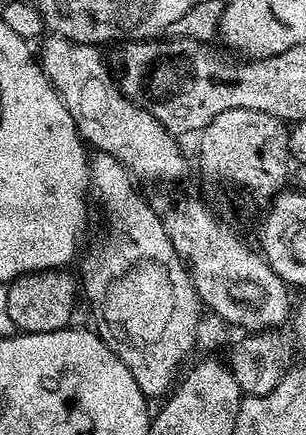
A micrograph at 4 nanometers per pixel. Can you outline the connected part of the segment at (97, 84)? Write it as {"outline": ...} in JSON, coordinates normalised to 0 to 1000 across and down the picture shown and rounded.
{"outline":[[[176,76],[157,78],[137,99],[141,120],[131,115],[121,133],[212,232],[275,331],[294,333],[310,347],[356,352],[458,414],[536,411],[546,421],[572,421],[608,398],[611,366],[572,322],[582,317],[546,301],[539,287],[500,269],[500,260],[451,246],[392,205],[353,138],[350,145],[337,138],[324,120],[333,115],[314,101],[245,99],[209,80]]]}

